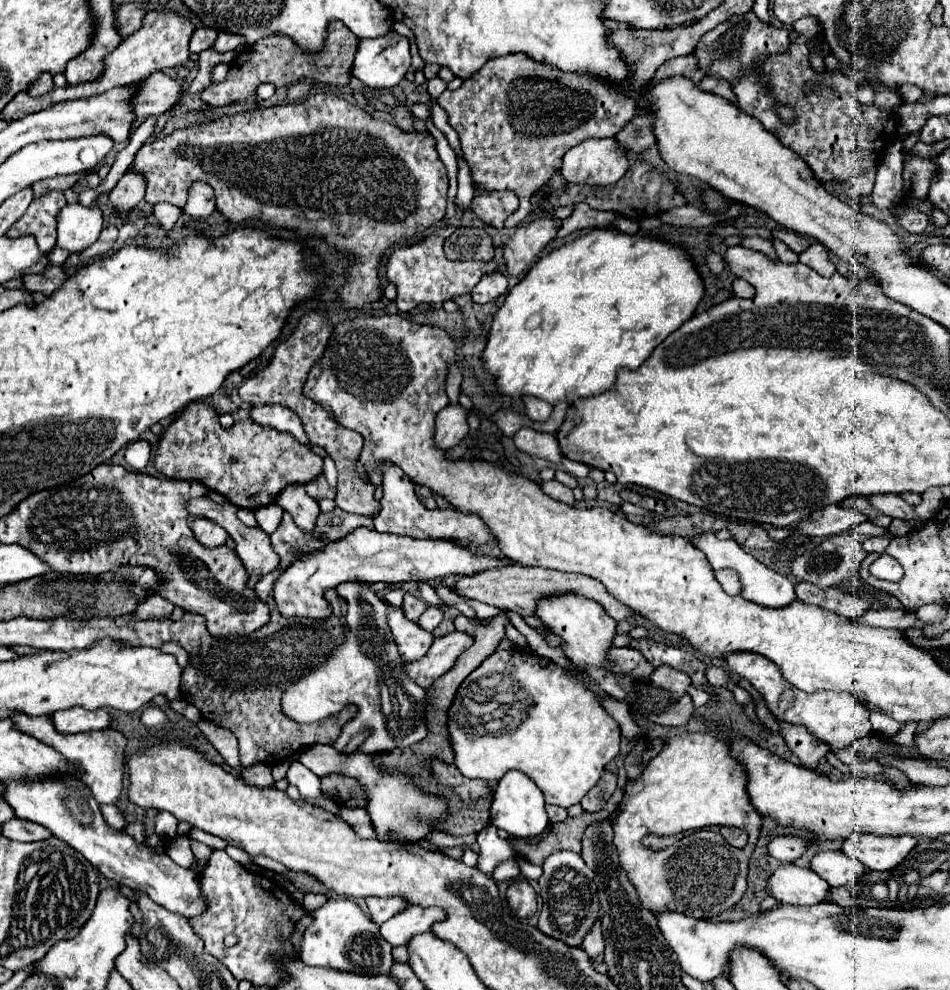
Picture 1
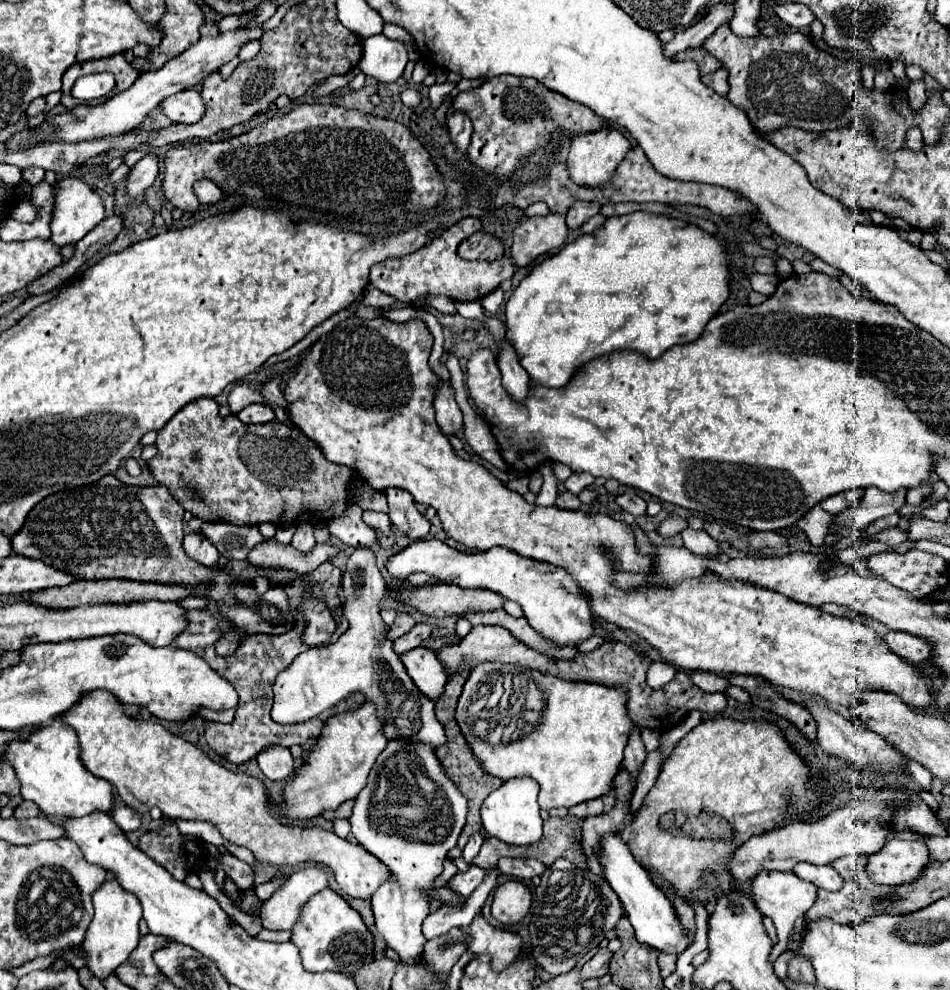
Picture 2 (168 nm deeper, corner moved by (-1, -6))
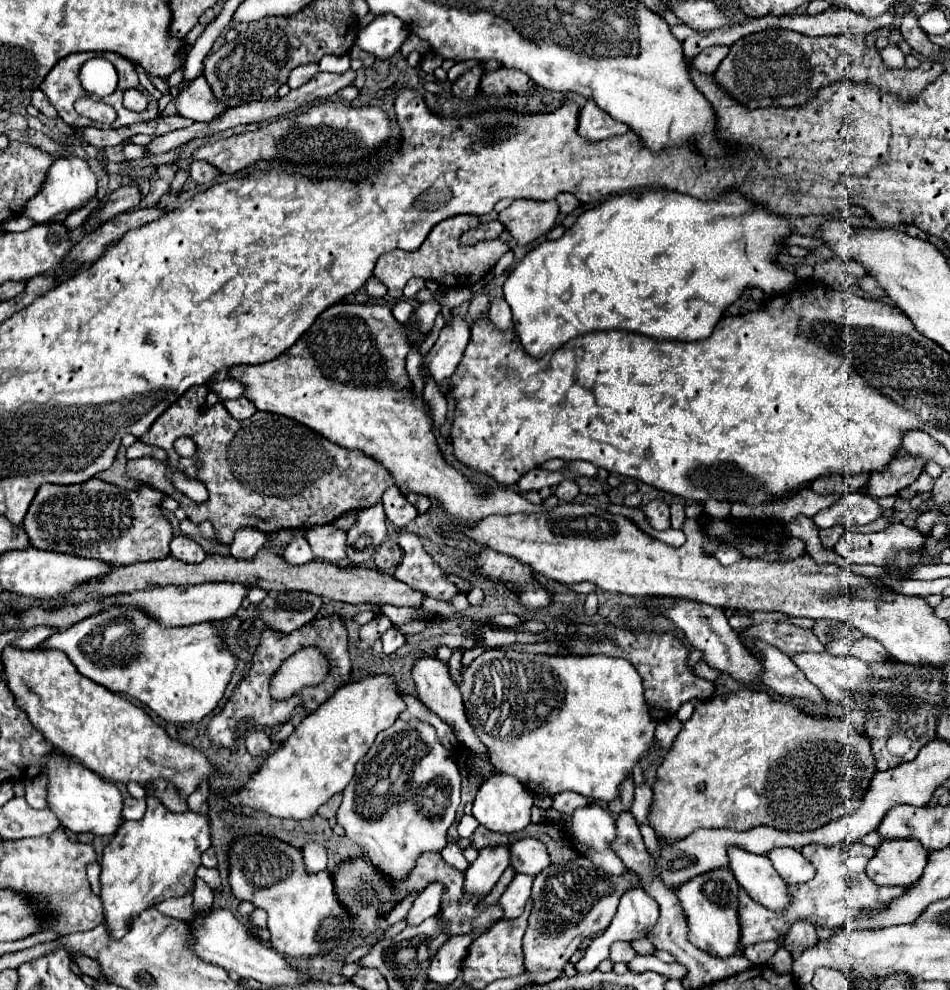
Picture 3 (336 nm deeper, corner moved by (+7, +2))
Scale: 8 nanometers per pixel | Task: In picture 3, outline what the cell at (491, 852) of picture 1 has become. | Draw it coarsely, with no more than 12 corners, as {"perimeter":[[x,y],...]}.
{"perimeter":[[440,883],[428,885],[404,917],[408,927],[440,911]]}

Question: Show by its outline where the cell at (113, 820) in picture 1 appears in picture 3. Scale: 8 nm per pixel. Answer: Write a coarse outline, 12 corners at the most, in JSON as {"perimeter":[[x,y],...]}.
{"perimeter":[[146,797],[124,799],[124,819],[142,819]]}

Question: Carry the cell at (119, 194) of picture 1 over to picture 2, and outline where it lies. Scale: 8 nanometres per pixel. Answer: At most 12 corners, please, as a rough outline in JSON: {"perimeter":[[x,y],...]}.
{"perimeter":[[146,155],[130,169],[128,197],[138,199],[158,177],[158,157]]}

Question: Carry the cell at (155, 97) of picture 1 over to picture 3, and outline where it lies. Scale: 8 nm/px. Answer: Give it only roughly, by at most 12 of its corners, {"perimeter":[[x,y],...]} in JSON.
{"perimeter":[[200,75],[180,91],[176,109],[192,121],[212,121],[228,107]]}

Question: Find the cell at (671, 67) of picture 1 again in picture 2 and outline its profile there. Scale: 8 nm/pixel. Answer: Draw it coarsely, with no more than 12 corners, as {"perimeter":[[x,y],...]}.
{"perimeter":[[704,47],[676,55],[676,61],[694,61],[700,75],[720,69],[720,61]]}

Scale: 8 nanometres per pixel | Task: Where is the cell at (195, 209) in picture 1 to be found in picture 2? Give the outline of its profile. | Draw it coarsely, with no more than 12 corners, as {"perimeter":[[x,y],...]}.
{"perimeter":[[208,179],[194,185],[200,205],[214,205],[222,191]]}

